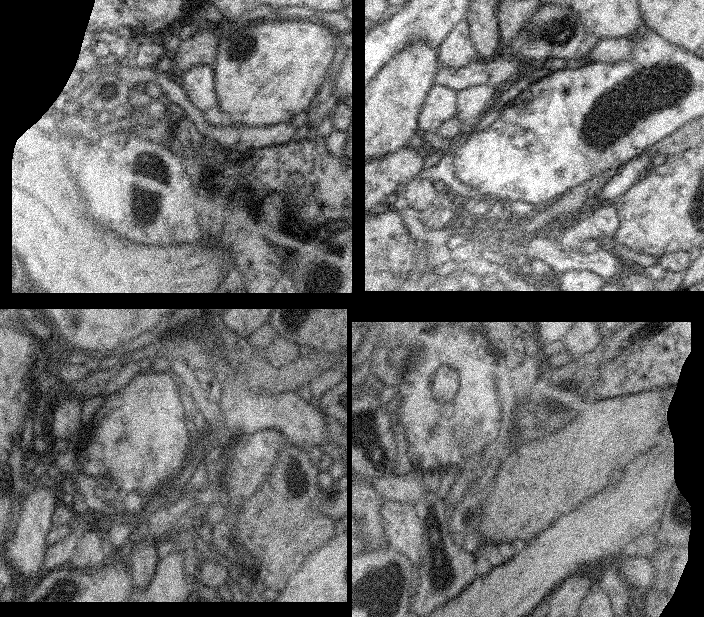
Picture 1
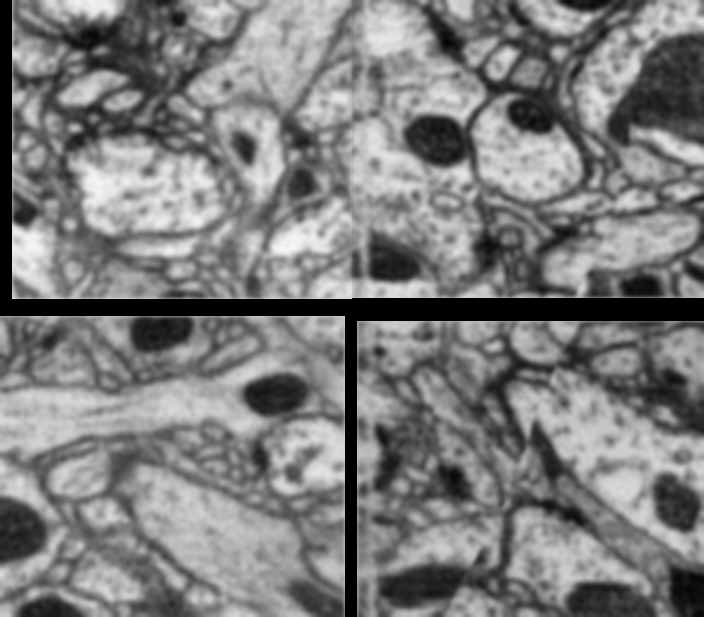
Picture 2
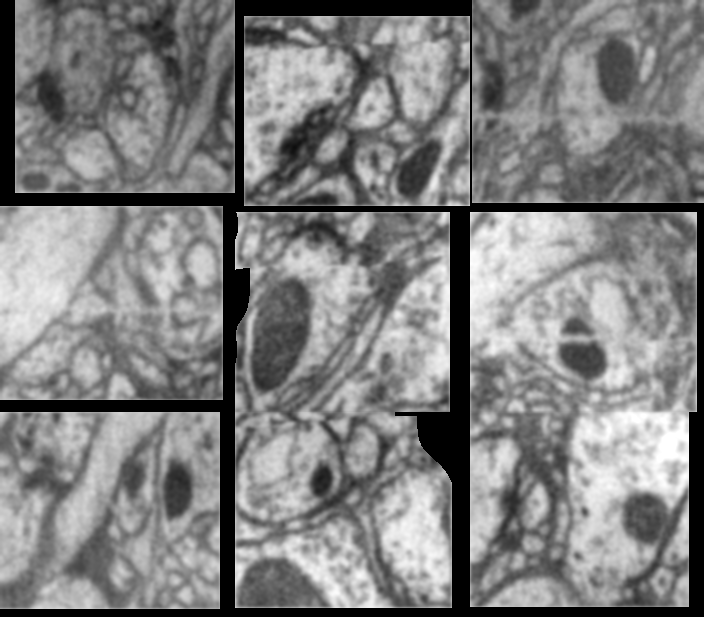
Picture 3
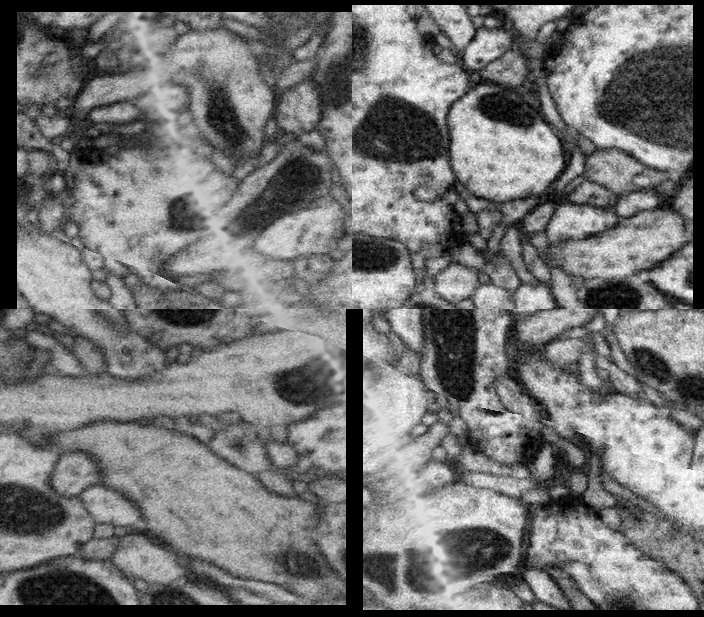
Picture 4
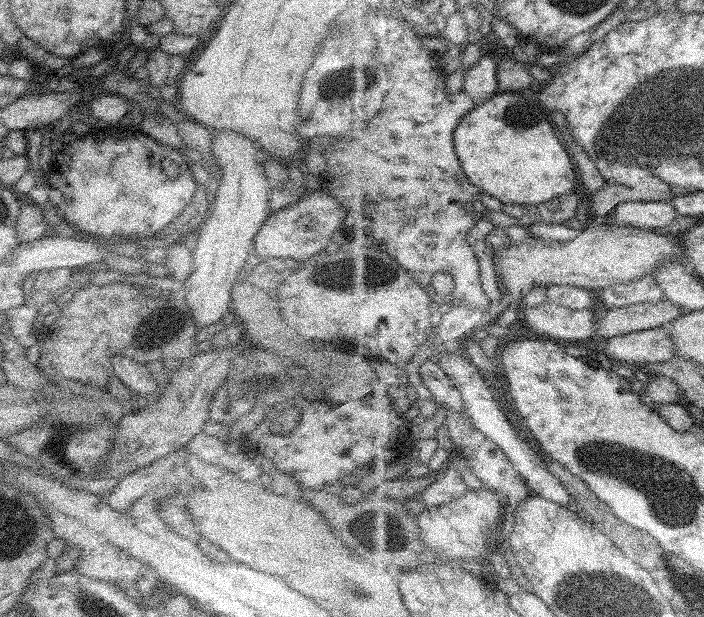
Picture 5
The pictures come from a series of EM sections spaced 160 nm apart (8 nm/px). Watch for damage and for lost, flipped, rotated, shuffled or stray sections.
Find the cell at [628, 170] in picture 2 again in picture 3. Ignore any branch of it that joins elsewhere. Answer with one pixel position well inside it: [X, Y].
[463, 182]

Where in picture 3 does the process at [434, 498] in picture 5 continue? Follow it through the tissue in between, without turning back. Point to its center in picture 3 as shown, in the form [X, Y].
[119, 390]

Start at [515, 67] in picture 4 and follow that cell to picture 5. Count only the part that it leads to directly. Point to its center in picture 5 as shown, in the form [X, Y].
[514, 77]

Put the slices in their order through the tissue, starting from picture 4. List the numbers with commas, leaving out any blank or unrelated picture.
4, 2, 5, 1, 3

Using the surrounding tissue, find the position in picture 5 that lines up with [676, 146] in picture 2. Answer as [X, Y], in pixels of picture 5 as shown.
[682, 162]

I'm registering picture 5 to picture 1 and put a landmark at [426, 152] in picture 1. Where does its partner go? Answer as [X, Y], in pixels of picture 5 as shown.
[513, 305]

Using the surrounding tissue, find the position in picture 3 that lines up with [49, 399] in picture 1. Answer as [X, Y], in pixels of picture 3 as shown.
[561, 502]

